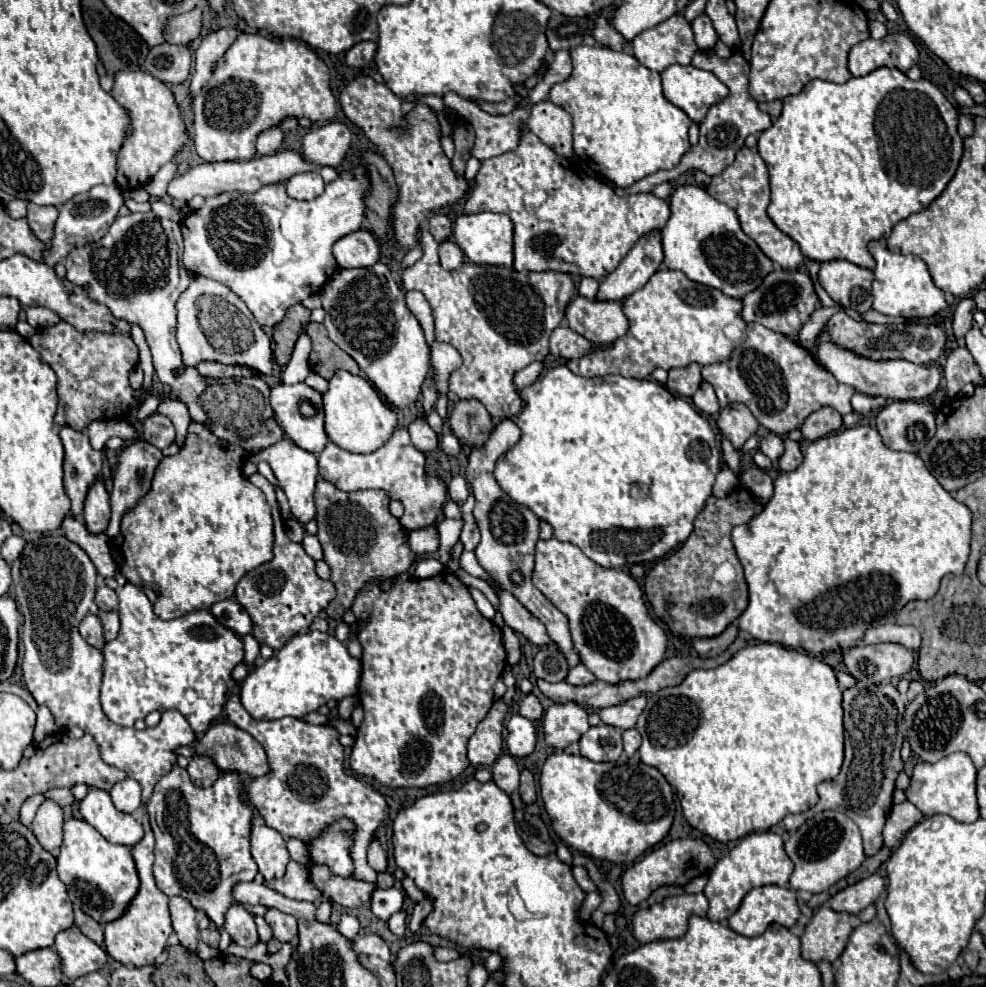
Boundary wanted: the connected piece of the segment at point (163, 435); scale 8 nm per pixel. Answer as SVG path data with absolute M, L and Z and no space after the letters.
M156 413L156 415L150 415L146 421L144 421L144 431L142 431L144 439L152 445L156 445L158 449L166 449L168 445L174 443L176 439L176 433L174 433L174 425L168 417Z

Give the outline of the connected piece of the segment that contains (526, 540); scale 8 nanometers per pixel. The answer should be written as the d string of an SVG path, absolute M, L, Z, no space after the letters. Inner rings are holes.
M502 419L494 433L490 435L488 443L482 447L482 449L472 449L470 457L468 457L468 469L466 469L466 479L468 479L468 485L474 493L474 499L476 499L476 505L474 505L474 517L476 517L476 523L480 527L480 533L482 533L482 541L480 545L476 547L476 557L478 557L478 563L494 577L494 581L510 591L512 595L516 595L520 599L520 603L534 615L538 617L550 639L560 647L560 651L566 655L570 667L576 667L580 663L580 655L574 651L574 645L572 645L572 635L570 635L570 625L568 625L568 619L566 615L562 615L534 585L532 585L532 571L534 571L534 547L536 547L536 541L540 539L538 535L538 525L540 525L540 519L530 511L526 509L524 505L516 503L512 497L508 497L496 477L494 477L494 465L498 461L498 457L502 457L508 449L512 449L512 445L516 445L516 441L520 439L520 429L514 421L510 419Z

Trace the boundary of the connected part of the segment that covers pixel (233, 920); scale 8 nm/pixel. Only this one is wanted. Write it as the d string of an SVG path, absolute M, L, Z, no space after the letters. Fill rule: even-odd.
M232 905L224 915L224 931L232 937L234 943L242 947L252 947L258 943L254 915L244 905Z

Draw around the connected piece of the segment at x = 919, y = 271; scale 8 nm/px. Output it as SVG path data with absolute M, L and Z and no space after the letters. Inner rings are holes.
M870 241L868 251L876 261L874 283L872 283L872 295L874 295L872 309L874 311L888 315L888 317L906 317L906 319L920 317L920 319L926 319L926 317L932 317L932 315L936 315L948 307L944 293L934 285L934 281L928 273L928 267L920 257L892 253L880 241Z

